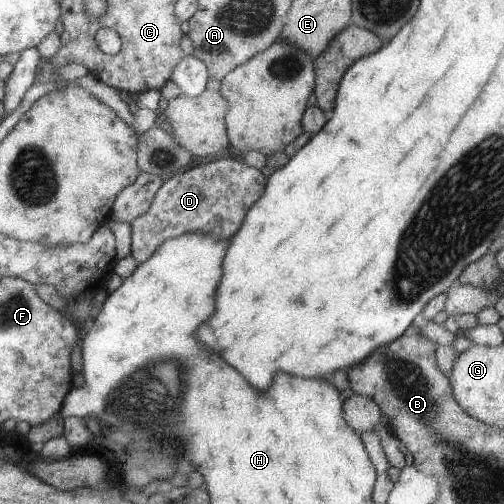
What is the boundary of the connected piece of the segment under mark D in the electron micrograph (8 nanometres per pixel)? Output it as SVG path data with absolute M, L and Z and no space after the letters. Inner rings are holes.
M231 157L197 164L185 172L167 176L153 195L147 212L129 222L130 255L137 264L141 264L163 242L193 232L228 240L244 224L244 218L257 198L261 198L265 181L261 171Z

